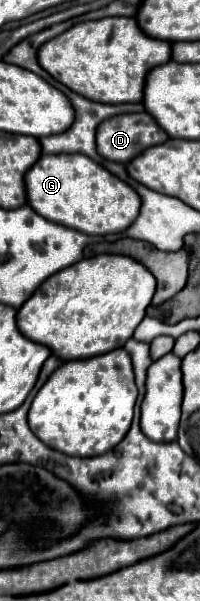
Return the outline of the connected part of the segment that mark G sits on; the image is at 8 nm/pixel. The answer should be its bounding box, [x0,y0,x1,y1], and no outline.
[24,153,140,235]

